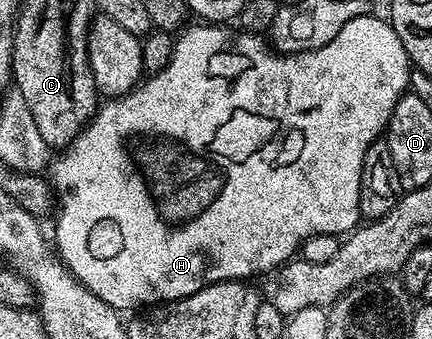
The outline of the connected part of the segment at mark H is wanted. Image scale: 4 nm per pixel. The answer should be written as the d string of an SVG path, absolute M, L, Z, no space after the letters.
M375 16L349 19L349 23L345 23L345 27L341 27L341 31L337 31L337 35L333 35L325 47L304 53L281 53L272 48L262 36L254 33L230 33L227 27L215 23L195 23L199 25L192 29L184 28L175 37L173 55L160 73L148 76L124 97L100 104L89 127L49 165L49 185L57 198L57 209L59 205L53 245L60 261L77 278L79 284L93 291L97 299L111 305L116 311L131 309L134 305L150 307L180 301L182 297L193 295L216 281L251 279L254 273L270 274L292 260L291 249L298 250L304 241L317 233L350 234L361 221L359 192L361 167L365 161L363 153L384 136L393 109L408 92L413 68L390 20L383 18L382 21Z

